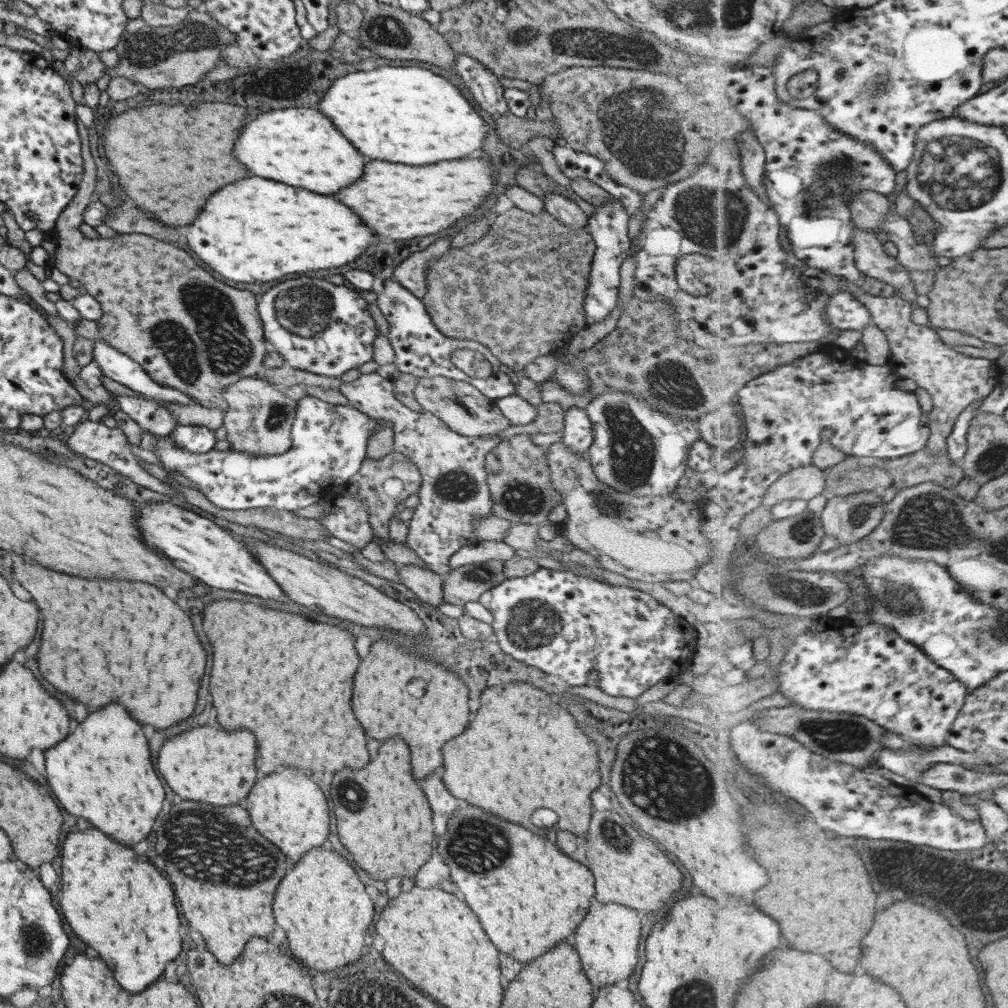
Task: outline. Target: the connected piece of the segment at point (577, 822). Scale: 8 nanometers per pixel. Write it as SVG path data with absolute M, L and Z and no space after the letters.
M516 682L508 686L492 686L486 692L482 692L480 702L482 706L478 710L478 716L470 722L466 732L460 734L458 738L452 738L444 746L444 754L442 754L444 756L444 784L448 786L450 794L490 814L506 818L508 822L526 826L530 830L534 830L530 822L534 810L550 808L560 816L556 830L568 830L576 836L584 836L588 832L588 824L592 816L590 794L600 786L596 744L578 728L574 716L570 716L564 708L556 706L552 700L548 702L548 694L536 690L530 684Z

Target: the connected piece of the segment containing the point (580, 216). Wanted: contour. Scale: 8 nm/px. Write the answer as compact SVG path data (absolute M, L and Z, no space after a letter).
M548 193L540 198L544 201L544 210L564 226L568 226L572 230L587 226L589 216L573 200L556 193Z

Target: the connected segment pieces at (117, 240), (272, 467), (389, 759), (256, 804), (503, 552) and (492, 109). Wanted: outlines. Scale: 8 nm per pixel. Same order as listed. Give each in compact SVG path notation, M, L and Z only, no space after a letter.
M77 119L77 126L77 131L81 138L81 154L83 155L83 178L79 185L78 193L72 197L72 200L66 205L66 208L62 210L62 214L57 218L55 228L50 231L50 236L52 236L51 240L56 244L56 260L54 264L51 265L58 268L58 270L66 274L66 276L69 276L74 282L83 284L87 292L95 297L100 303L103 312L102 316L96 321L100 328L101 338L140 364L146 371L146 374L148 374L154 382L158 382L164 386L171 386L176 390L190 394L192 398L195 398L196 402L199 402L200 405L204 405L205 407L227 410L229 404L223 397L224 389L232 383L238 382L241 378L255 376L262 371L263 358L270 347L266 338L264 338L263 322L261 321L259 312L256 312L256 298L254 298L254 294L248 292L248 290L236 290L236 288L230 288L230 286L218 282L210 272L202 269L200 264L198 264L196 260L193 260L190 254L186 253L183 249L179 249L177 245L173 243L167 243L142 233L120 234L111 239L86 238L82 232L80 232L79 226L83 223L83 212L85 208L93 201L97 172L90 148L90 140L88 139L90 138L88 128L79 119Z
M308 394L297 402L296 416L293 420L292 439L290 450L282 454L256 455L238 450L210 451L204 454L194 454L175 445L168 436L158 437L156 455L162 460L165 471L180 472L196 484L206 498L226 510L265 510L268 506L278 510L298 510L310 504L316 504L322 497L326 497L340 485L350 482L359 471L363 460L367 456L367 446L371 434L375 432L378 421L367 414L356 410L350 404L336 405L327 403Z
M392 738L392 740L384 742L382 748L378 750L376 760L368 762L368 766L364 766L360 770L350 770L350 768L340 770L334 776L330 798L334 802L334 816L337 820L339 840L351 854L354 854L352 856L354 862L370 878L374 878L374 880L388 880L392 876L414 878L418 874L418 870L430 860L432 842L434 842L432 812L430 812L424 792L412 778L410 752L402 738Z
M278 768L278 772L258 780L246 798L246 810L250 812L256 830L264 838L270 838L270 842L274 842L289 858L289 862L296 864L312 848L327 845L330 822L328 800L320 786L296 768Z
M478 541L460 548L452 558L450 558L451 570L466 566L466 564L484 564L490 561L502 561L506 563L516 556L515 550L504 542Z
M466 55L456 58L456 71L464 86L470 90L472 100L495 118L510 116L508 103L503 96L503 86L492 70Z

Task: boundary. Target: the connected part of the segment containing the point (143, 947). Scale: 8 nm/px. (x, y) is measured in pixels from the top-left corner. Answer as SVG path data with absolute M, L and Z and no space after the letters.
M90 828L84 834L68 834L62 848L62 876L64 888L60 908L76 936L80 936L82 942L92 944L90 948L94 948L108 968L114 970L114 978L124 990L142 992L154 984L162 976L166 964L182 950L180 918L170 882L152 864L140 862L130 848L112 842L96 828Z

